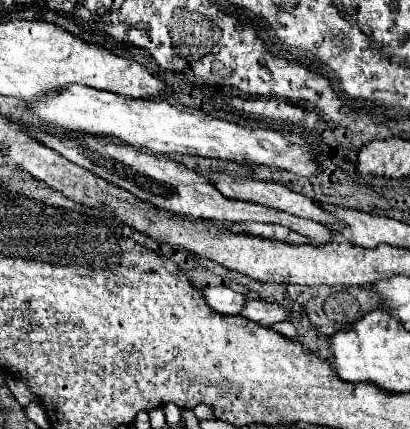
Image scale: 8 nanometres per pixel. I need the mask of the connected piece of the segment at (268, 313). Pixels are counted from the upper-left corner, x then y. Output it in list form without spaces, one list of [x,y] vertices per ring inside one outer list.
[[[255,299],[255,301],[247,301],[243,313],[243,317],[259,323],[259,325],[275,325],[279,321],[289,321],[291,319],[291,311],[283,305],[277,305],[277,303],[267,303],[267,301],[261,301],[261,299]]]

